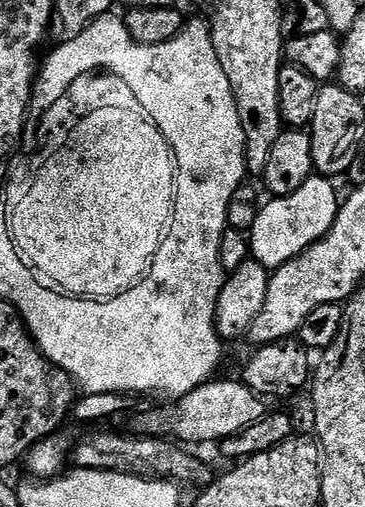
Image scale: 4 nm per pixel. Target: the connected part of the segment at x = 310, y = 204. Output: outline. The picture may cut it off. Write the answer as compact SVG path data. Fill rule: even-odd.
M310 178L305 181L304 187L287 196L276 197L272 201L274 204L266 203L257 215L256 225L247 232L250 253L272 270L284 261L294 260L298 252L304 252L308 245L316 244L322 236L328 236L339 207L333 184L334 181L329 178Z

